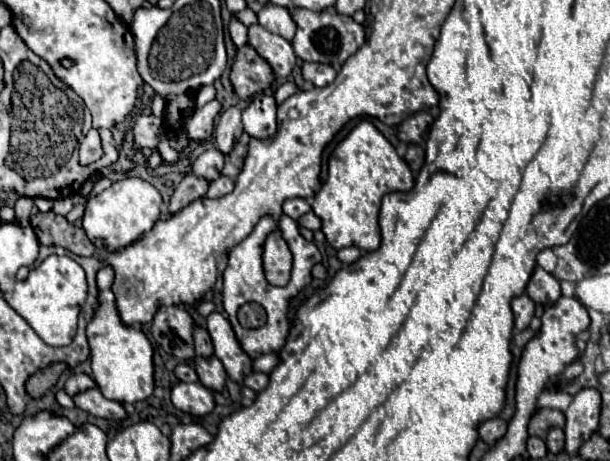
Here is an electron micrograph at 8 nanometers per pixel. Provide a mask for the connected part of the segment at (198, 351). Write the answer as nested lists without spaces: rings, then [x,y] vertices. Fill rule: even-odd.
[[[195,325],[193,341],[195,341],[195,355],[201,355],[201,357],[211,357],[213,355],[213,343],[209,339],[207,329],[203,329],[201,325]]]

